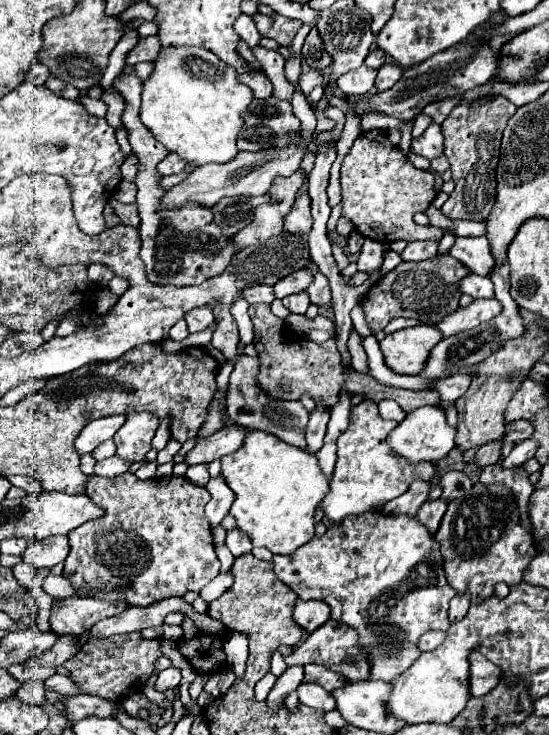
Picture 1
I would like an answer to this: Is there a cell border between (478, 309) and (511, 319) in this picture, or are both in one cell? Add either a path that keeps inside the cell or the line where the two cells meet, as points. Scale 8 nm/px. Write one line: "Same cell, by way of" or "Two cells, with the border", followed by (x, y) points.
Two cells, with the border (442, 339), (474, 330), (479, 324), (497, 316), (502, 310), (502, 304), (494, 297)

